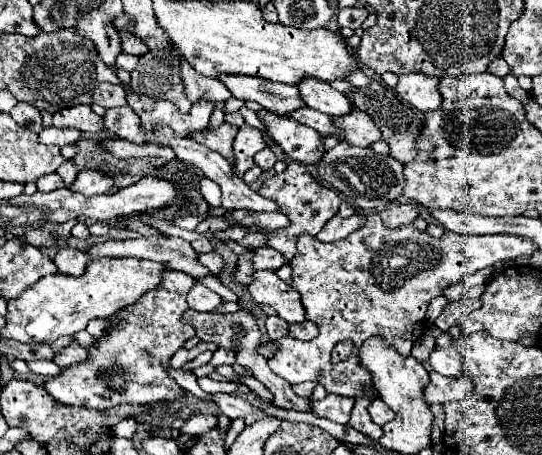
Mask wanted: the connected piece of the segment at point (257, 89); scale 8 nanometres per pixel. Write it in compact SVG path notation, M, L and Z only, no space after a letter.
M223 75L221 81L231 89L233 97L237 99L249 99L257 101L265 109L287 115L291 111L297 111L305 107L305 101L299 95L299 89L293 85L281 85L281 83L269 83L267 79L257 77L245 77L245 75Z

